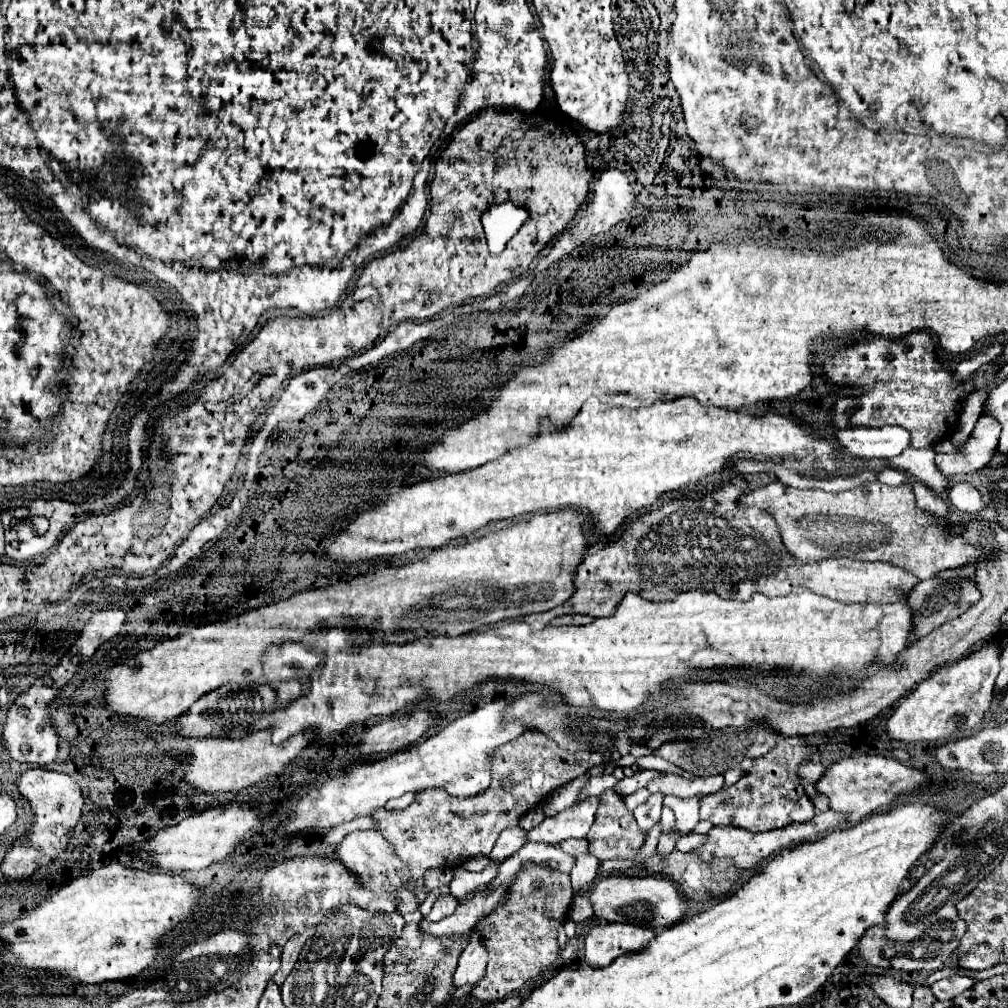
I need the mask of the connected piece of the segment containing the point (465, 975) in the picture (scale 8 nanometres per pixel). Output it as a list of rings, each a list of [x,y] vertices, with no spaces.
[[[475,932],[467,948],[459,956],[459,966],[453,976],[453,986],[463,986],[463,984],[475,984],[483,974],[487,966],[487,950],[481,944],[479,934]]]

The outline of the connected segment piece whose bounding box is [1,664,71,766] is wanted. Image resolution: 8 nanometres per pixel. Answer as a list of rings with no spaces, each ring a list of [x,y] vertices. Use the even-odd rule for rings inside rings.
[[[63,664],[61,668],[55,666],[55,670],[51,670],[45,678],[45,684],[41,684],[43,680],[37,678],[35,684],[21,696],[15,698],[13,706],[7,712],[5,718],[5,728],[1,734],[1,742],[3,748],[9,752],[9,756],[17,762],[29,762],[35,766],[43,766],[55,760],[57,756],[57,732],[53,730],[51,722],[49,722],[49,714],[47,714],[47,704],[53,700],[53,696],[57,694],[57,682],[63,684],[67,678],[71,676],[71,664]]]

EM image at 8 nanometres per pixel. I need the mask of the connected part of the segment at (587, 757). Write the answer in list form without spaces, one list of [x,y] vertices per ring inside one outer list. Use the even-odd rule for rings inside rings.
[[[527,730],[491,754],[491,784],[487,790],[459,798],[443,788],[427,788],[405,810],[379,808],[371,814],[371,820],[375,822],[375,830],[383,834],[395,854],[409,866],[413,876],[405,880],[405,886],[413,886],[431,868],[455,868],[469,856],[489,856],[505,828],[517,826],[519,818],[543,802],[553,790],[601,762],[601,752],[569,752],[545,734]]]

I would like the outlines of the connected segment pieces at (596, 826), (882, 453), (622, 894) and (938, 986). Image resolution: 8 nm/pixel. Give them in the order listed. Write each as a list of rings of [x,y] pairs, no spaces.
[[[605,790],[601,796],[599,796],[599,808],[597,808],[597,816],[595,816],[595,822],[587,834],[587,842],[589,842],[589,854],[593,854],[599,862],[603,860],[611,860],[611,858],[629,858],[629,860],[635,860],[641,846],[645,844],[645,838],[647,838],[647,832],[643,832],[637,822],[635,822],[635,816],[633,812],[627,810],[625,806],[625,800],[621,794],[617,794],[615,790]]]
[[[901,426],[835,428],[835,444],[853,458],[889,458],[909,446],[909,432]]]
[[[603,876],[595,880],[593,888],[589,890],[589,902],[597,920],[627,922],[643,928],[661,928],[677,924],[687,912],[687,900],[681,896],[677,884],[659,876]]]
[[[951,976],[951,978],[943,978],[939,982],[935,982],[931,986],[933,994],[937,1000],[951,1000],[955,998],[957,994],[961,994],[963,990],[971,988],[975,984],[973,978],[967,978],[967,976]]]

